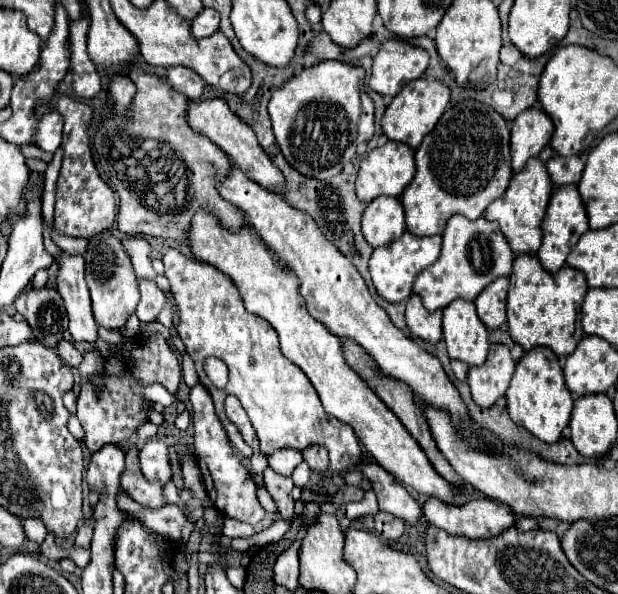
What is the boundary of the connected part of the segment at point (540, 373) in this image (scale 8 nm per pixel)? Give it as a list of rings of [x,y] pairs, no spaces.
[[[544,346],[532,348],[516,364],[516,372],[506,392],[506,400],[508,400],[506,410],[512,422],[518,426],[524,426],[532,436],[536,436],[546,444],[554,444],[562,438],[562,430],[568,426],[570,412],[574,406],[572,394],[564,382],[560,360],[550,348],[544,348]]]

